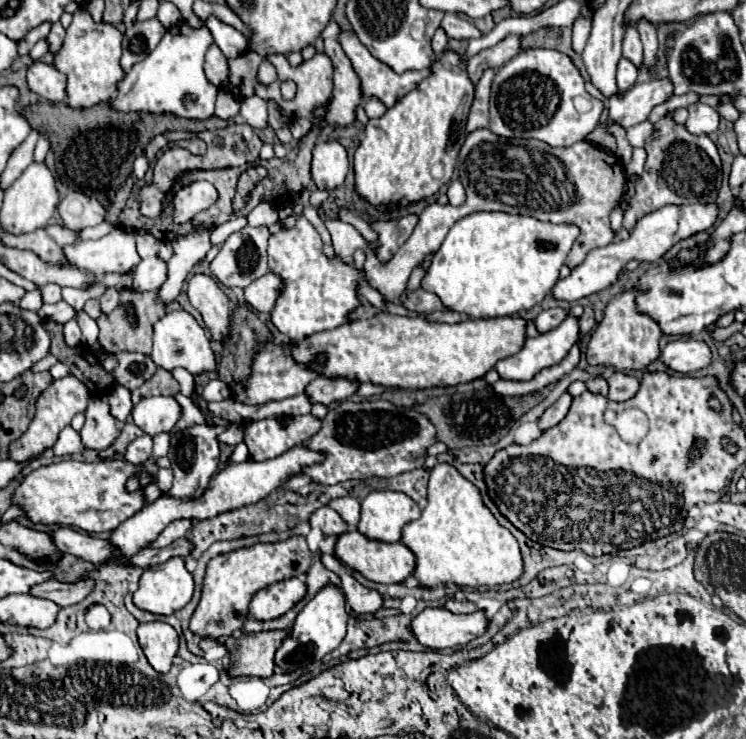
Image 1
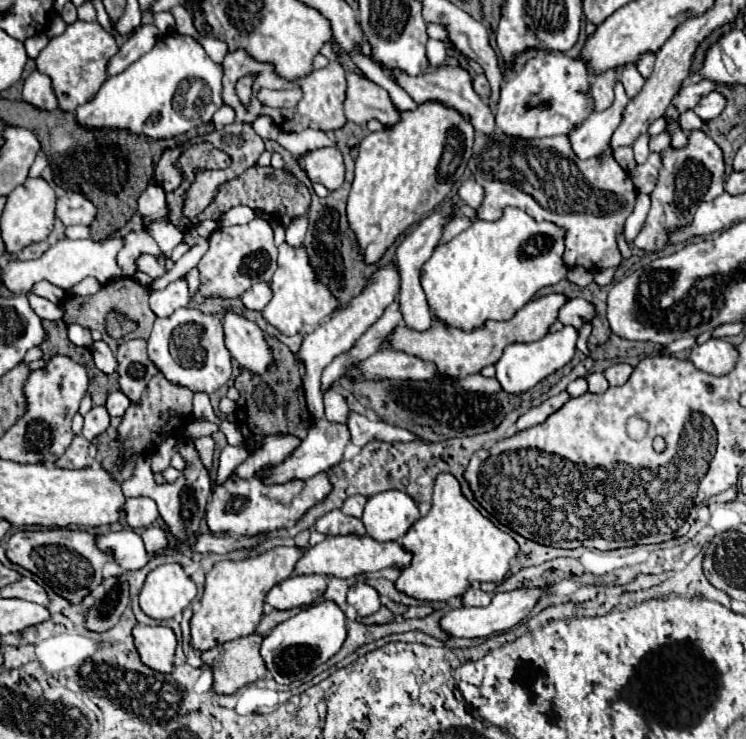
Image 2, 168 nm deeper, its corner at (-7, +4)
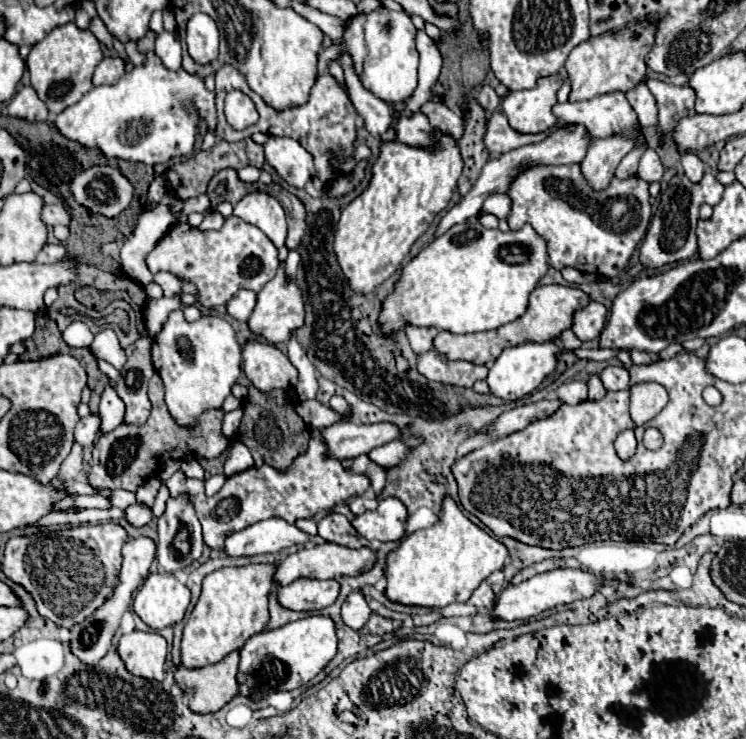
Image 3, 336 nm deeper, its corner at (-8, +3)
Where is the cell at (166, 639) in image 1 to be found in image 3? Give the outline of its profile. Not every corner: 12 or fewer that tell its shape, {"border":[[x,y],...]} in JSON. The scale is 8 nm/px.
{"border":[[130,632],[116,654],[126,670],[164,680],[168,644],[154,632]]}

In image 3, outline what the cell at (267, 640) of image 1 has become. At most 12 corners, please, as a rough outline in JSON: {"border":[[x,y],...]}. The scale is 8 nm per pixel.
{"border":[[238,652],[206,668],[176,668],[196,714],[238,694]]}

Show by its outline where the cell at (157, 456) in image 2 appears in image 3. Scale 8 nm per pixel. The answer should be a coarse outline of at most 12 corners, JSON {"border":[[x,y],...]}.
{"border":[[112,490],[110,504],[128,508],[136,502],[134,492]]}

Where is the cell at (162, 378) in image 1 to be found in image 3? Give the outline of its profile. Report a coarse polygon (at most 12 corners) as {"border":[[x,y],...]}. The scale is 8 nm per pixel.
{"border":[[158,374],[152,414],[94,444],[88,484],[136,492],[164,458],[212,460],[232,448],[222,408],[178,428]]}

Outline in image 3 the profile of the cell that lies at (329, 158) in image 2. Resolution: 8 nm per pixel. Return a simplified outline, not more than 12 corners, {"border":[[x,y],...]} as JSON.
{"border":[[270,136],[266,162],[294,188],[314,176],[312,156],[296,140]]}

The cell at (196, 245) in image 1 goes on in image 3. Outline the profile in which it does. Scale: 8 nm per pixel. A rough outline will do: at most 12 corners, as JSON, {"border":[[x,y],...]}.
{"border":[[180,298],[146,302],[144,326],[150,338],[162,330]]}

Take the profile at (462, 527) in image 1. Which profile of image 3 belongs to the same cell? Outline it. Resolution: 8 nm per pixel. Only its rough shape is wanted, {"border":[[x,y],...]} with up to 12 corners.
{"border":[[446,498],[386,556],[386,596],[444,608],[504,568],[506,546]]}

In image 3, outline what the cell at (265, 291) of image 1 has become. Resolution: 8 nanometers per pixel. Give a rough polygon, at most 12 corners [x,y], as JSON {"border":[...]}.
{"border":[[238,290],[226,304],[232,318],[246,322],[256,294]]}

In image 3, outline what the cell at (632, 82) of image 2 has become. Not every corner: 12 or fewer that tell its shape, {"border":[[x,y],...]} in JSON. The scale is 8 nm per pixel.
{"border":[[644,82],[626,92],[640,126],[658,124],[658,106]]}

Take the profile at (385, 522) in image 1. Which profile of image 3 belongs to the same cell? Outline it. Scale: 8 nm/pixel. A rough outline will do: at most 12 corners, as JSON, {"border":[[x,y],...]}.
{"border":[[396,498],[352,520],[366,540],[400,540],[406,508]]}

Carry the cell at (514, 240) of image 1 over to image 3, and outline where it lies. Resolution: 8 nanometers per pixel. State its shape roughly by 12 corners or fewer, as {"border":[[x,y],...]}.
{"border":[[452,226],[400,270],[378,324],[454,334],[522,316],[546,242]]}

